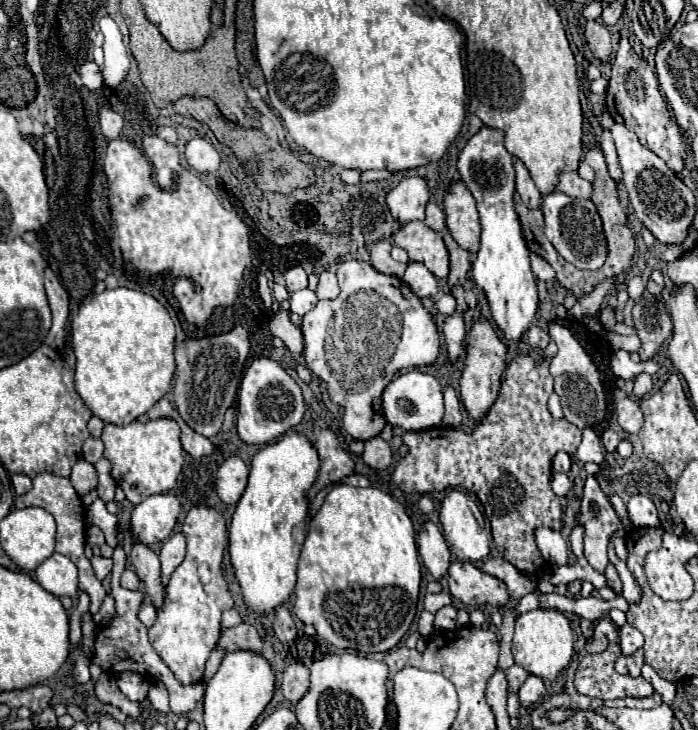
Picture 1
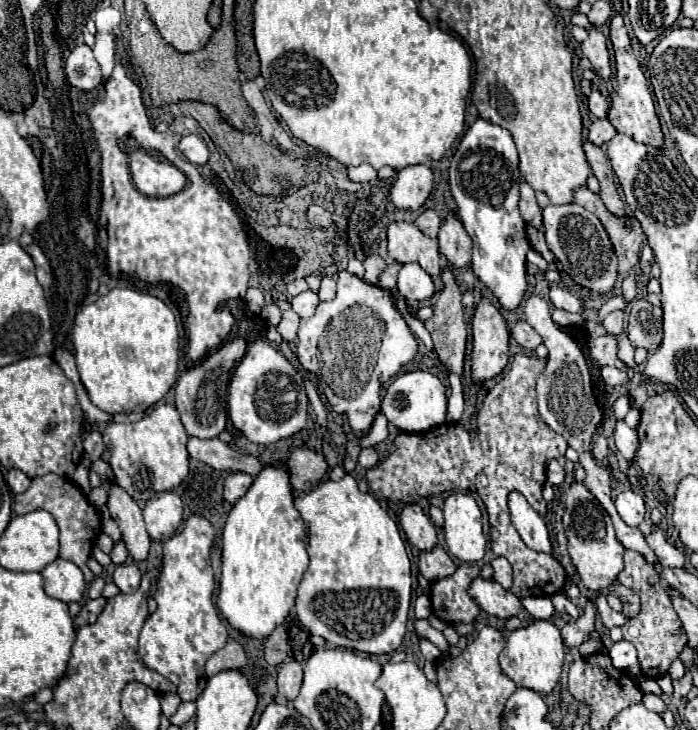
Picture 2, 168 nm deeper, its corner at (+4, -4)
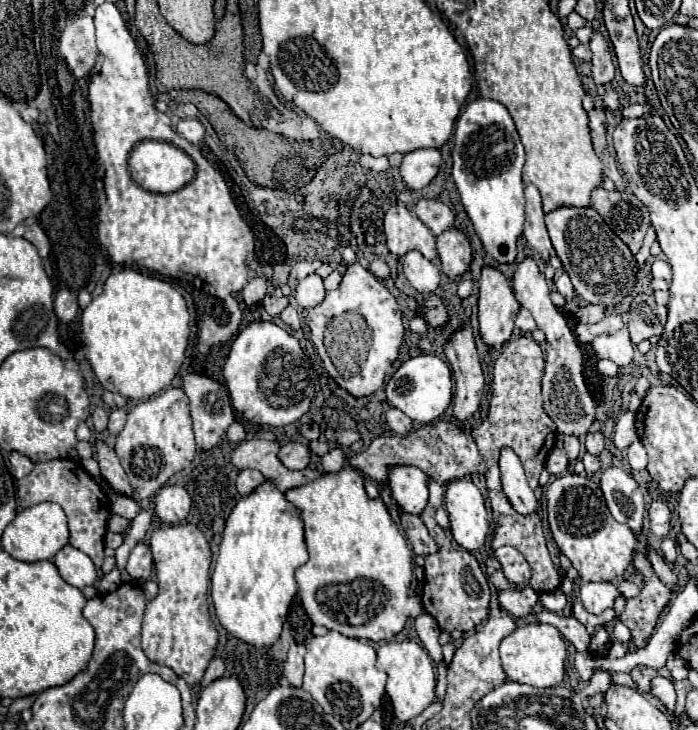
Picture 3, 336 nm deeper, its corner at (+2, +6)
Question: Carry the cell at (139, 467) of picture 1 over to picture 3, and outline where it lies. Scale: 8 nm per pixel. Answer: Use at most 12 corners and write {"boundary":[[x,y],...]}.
{"boundary":[[188,396],[128,412],[116,454],[138,500],[196,456]]}

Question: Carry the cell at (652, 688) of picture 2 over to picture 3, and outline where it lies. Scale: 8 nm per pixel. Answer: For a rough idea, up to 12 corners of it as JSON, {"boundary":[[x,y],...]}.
{"boundary":[[652,678],[652,694],[674,712],[676,692],[668,678]]}

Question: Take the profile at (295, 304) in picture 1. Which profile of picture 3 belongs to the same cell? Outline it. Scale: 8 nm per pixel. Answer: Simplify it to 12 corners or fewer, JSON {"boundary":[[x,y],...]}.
{"boundary":[[306,276],[294,290],[296,304],[314,308],[324,300],[322,278]]}

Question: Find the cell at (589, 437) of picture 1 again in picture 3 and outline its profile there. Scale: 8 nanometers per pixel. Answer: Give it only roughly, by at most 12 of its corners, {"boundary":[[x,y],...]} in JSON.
{"boundary":[[566,436],[564,450],[568,460],[580,454],[580,442],[576,436]]}

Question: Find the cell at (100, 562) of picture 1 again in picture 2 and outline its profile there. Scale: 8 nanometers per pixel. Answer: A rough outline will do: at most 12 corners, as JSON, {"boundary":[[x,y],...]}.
{"boundary":[[120,540],[114,544],[110,558],[114,564],[124,564],[128,558],[126,544]]}

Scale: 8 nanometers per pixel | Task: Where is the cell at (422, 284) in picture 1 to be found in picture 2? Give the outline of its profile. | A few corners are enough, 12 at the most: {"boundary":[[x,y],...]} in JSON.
{"boundary":[[404,264],[398,292],[404,300],[434,296],[434,282],[420,264]]}

